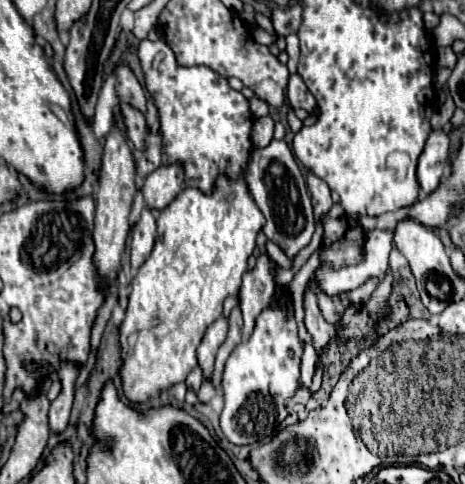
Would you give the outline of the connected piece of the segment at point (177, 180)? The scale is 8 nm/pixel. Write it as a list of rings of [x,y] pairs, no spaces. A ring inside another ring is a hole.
[[[182,163],[162,165],[152,171],[144,181],[146,205],[154,211],[164,209],[184,187],[184,167]]]

